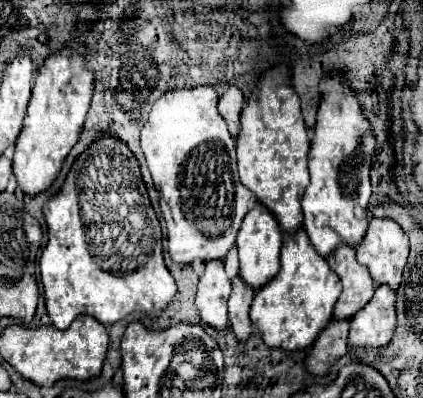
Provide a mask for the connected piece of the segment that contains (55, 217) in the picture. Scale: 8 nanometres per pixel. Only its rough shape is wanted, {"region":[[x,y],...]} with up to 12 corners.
{"region":[[112,131],[44,203],[54,327],[158,317],[176,281]]}

